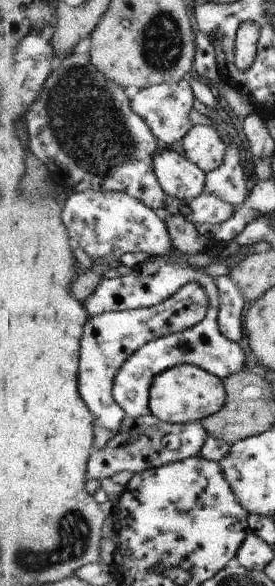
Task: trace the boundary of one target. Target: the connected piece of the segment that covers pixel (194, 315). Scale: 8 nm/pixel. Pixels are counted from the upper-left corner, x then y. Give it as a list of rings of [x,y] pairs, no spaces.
[[[190,283],[183,287],[177,295],[170,297],[167,301],[159,305],[131,311],[114,311],[113,313],[102,313],[99,317],[90,317],[87,322],[86,330],[82,337],[82,362],[80,363],[80,390],[82,396],[94,412],[95,424],[101,427],[111,429],[115,435],[125,429],[126,420],[129,419],[127,410],[119,405],[118,399],[115,399],[115,381],[119,371],[126,365],[132,355],[138,353],[142,347],[145,347],[152,341],[161,339],[174,333],[184,332],[187,329],[199,325],[204,319],[207,319],[211,307],[211,298],[207,289],[201,283]]]

